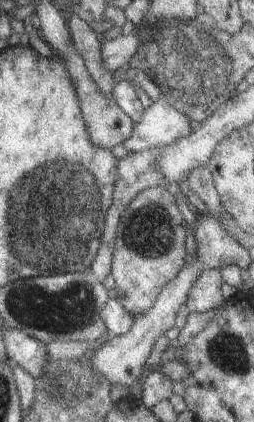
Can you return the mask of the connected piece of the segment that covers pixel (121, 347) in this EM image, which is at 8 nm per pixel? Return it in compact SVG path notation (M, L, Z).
M198 254L186 256L182 268L178 270L178 274L172 280L168 280L162 286L162 290L158 292L152 308L148 308L142 316L134 316L134 324L128 328L126 334L110 338L110 340L102 342L100 346L96 346L94 356L90 358L90 364L92 364L94 372L98 376L104 376L104 380L108 380L110 384L122 384L122 386L132 388L132 384L138 380L138 374L140 374L140 370L144 366L144 360L154 350L156 338L164 336L164 332L174 326L174 318L184 308L182 304L186 304L188 292L194 286L194 282L200 276L200 272L202 272L202 264L198 260Z

